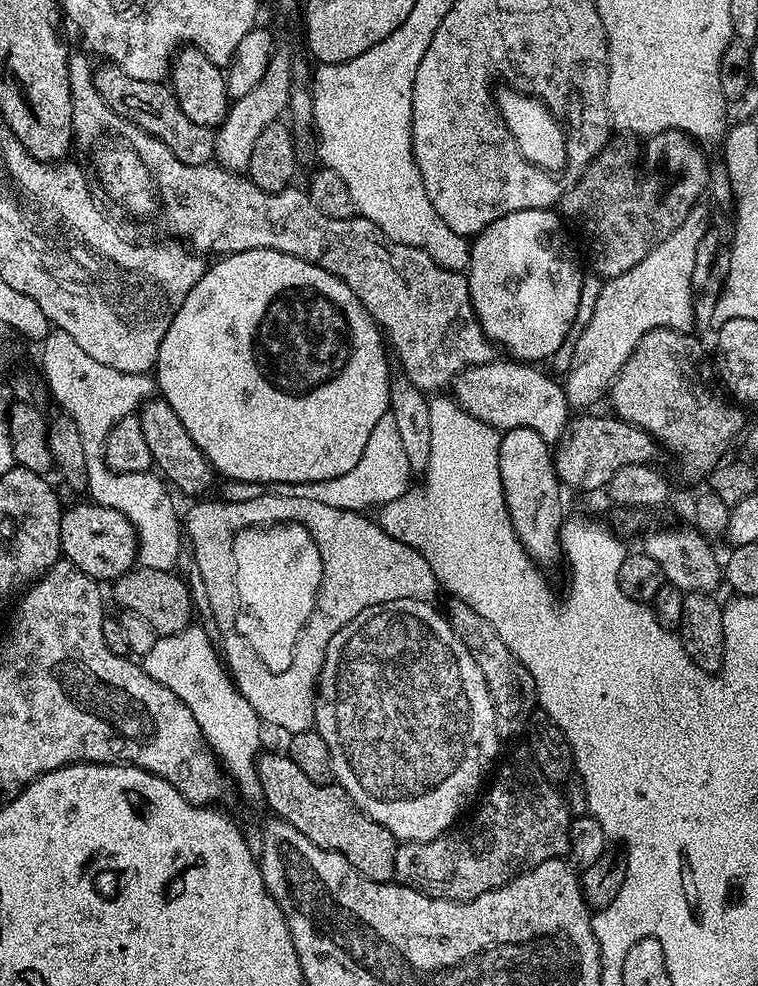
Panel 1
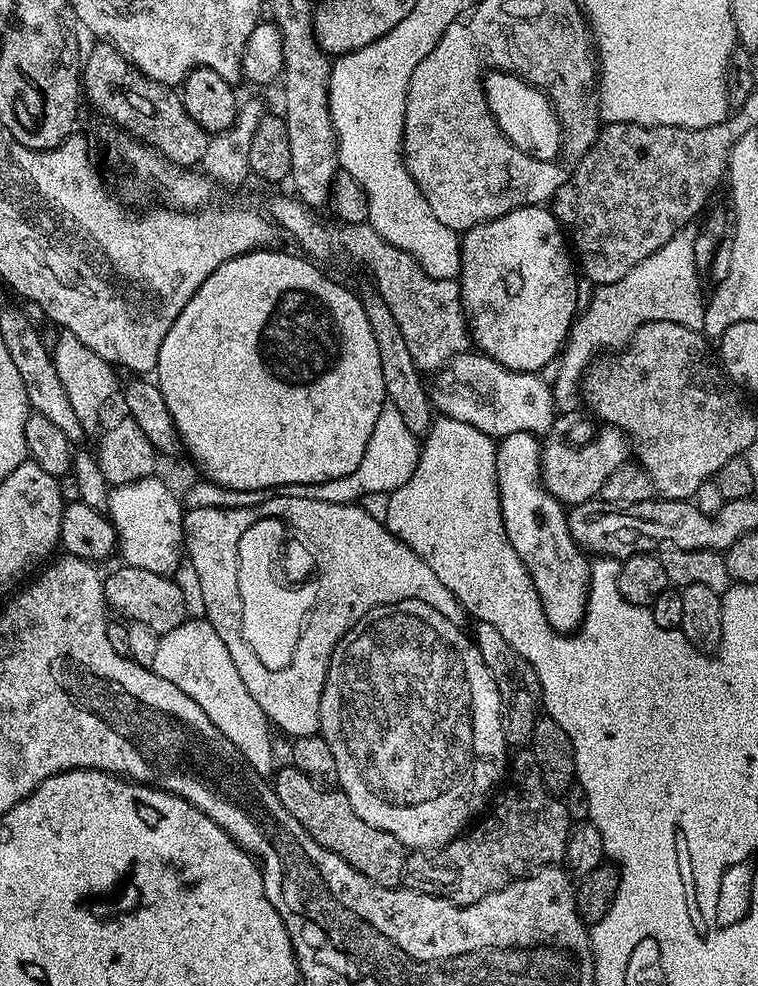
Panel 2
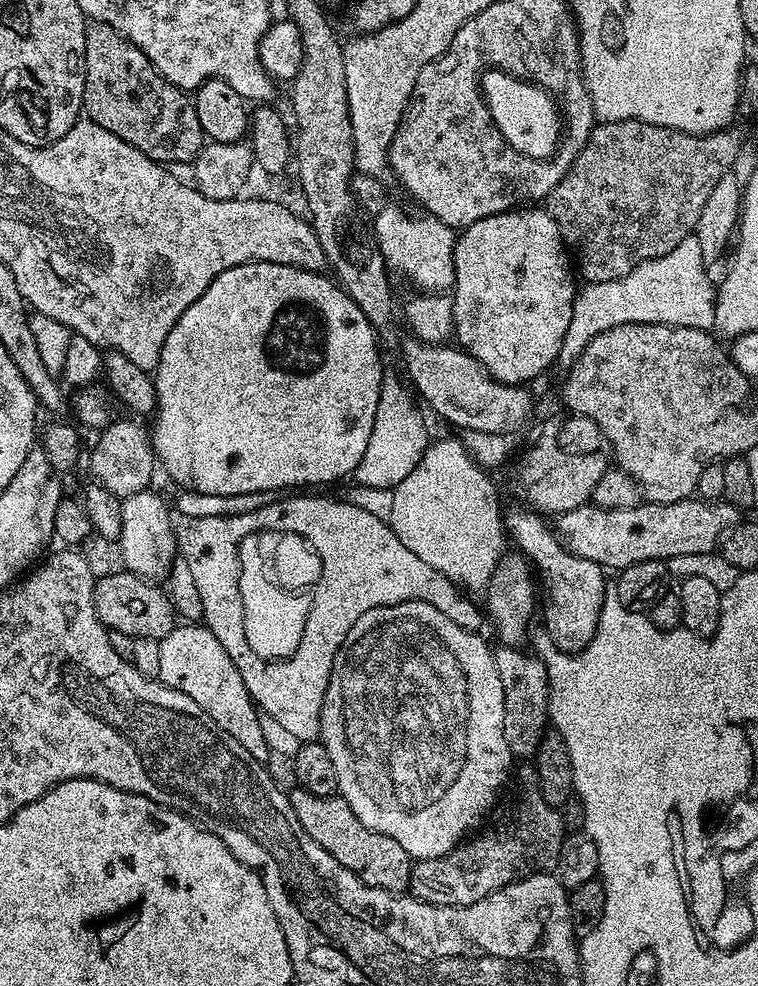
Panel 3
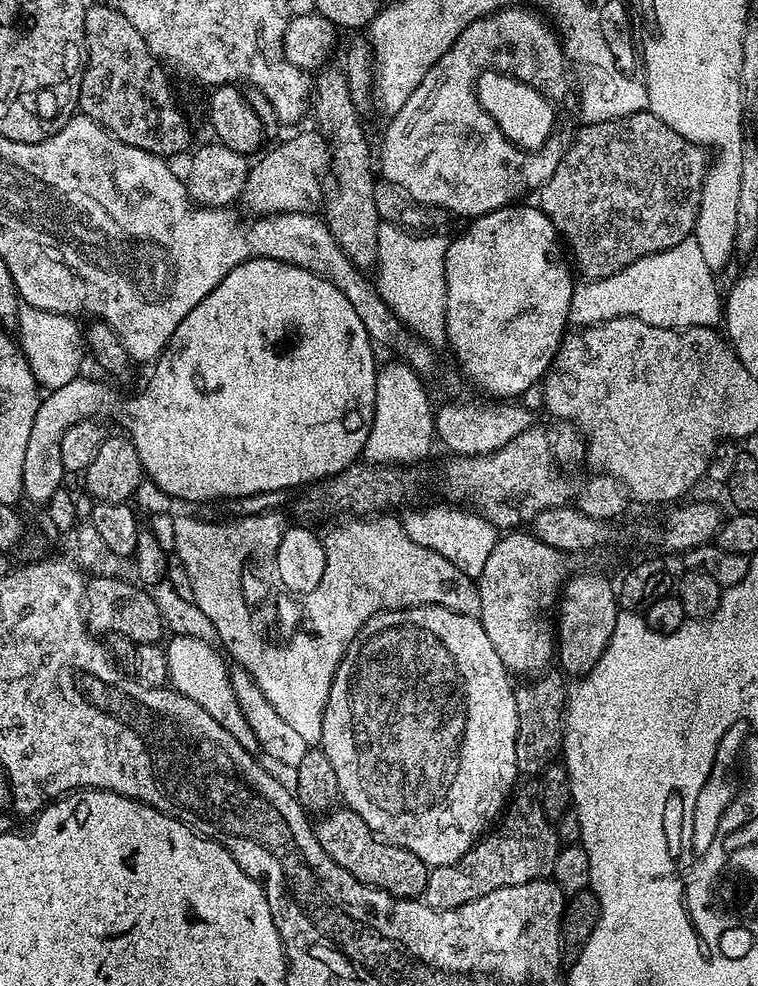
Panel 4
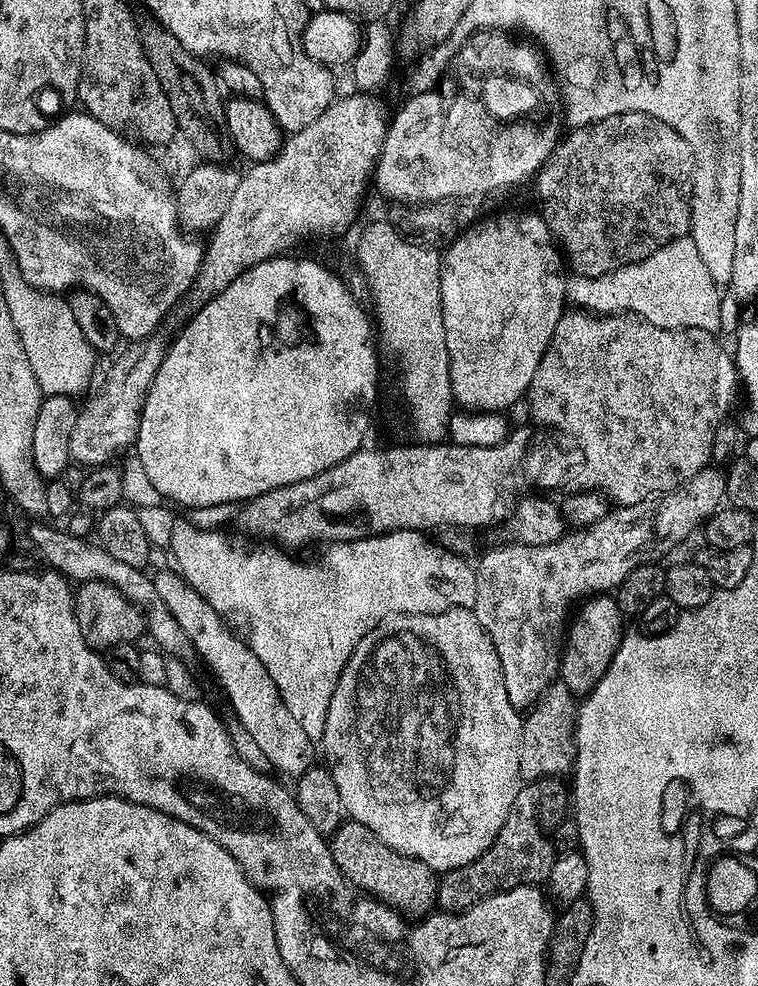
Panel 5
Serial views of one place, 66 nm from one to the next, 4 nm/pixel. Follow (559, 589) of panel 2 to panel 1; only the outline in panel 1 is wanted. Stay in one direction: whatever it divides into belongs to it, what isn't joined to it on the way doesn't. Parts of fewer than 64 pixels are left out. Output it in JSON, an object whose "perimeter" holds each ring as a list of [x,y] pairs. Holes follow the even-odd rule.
{"perimeter":[[[510,428],[501,435],[498,446],[498,474],[502,474],[502,490],[506,510],[514,526],[514,534],[527,550],[528,557],[541,566],[561,559],[560,529],[566,523],[564,504],[560,501],[562,485],[556,476],[553,449],[529,428]]]}

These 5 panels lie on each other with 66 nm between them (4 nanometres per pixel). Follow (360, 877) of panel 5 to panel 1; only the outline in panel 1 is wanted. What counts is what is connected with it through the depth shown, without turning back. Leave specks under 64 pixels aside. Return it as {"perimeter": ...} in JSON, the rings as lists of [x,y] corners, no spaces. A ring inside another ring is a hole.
{"perimeter":[[[283,751],[259,753],[256,770],[262,786],[263,803],[273,808],[281,820],[290,822],[298,834],[306,834],[314,846],[337,852],[366,878],[374,882],[389,883],[395,877],[394,854],[398,841],[386,826],[374,822],[346,794],[346,790],[335,782],[319,784],[310,782],[298,766]]]}

